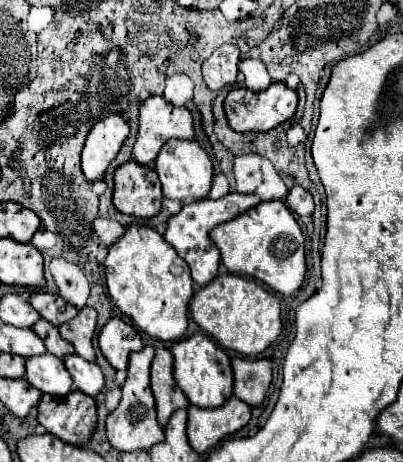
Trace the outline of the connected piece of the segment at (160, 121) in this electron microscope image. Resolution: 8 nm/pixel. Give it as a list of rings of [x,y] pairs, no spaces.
[[[151,95],[139,107],[139,135],[137,135],[137,141],[133,147],[133,159],[141,165],[151,165],[157,159],[161,147],[169,139],[193,139],[193,137],[195,137],[193,117],[191,117],[189,109],[167,103],[163,95]]]

